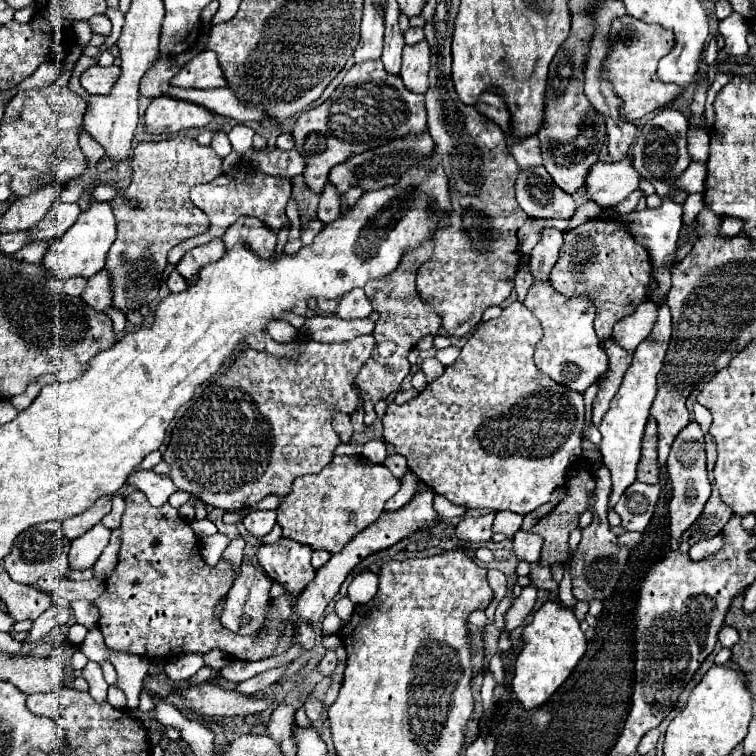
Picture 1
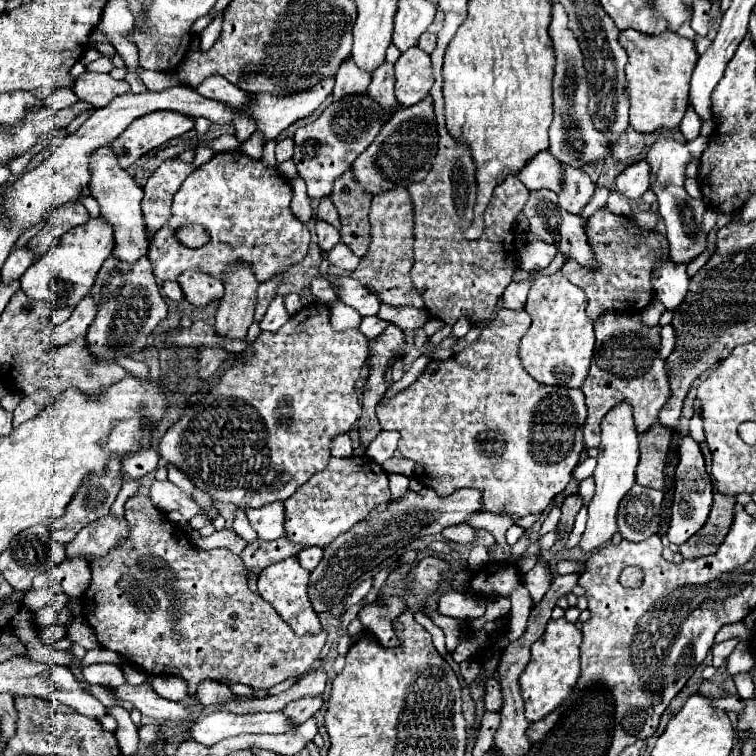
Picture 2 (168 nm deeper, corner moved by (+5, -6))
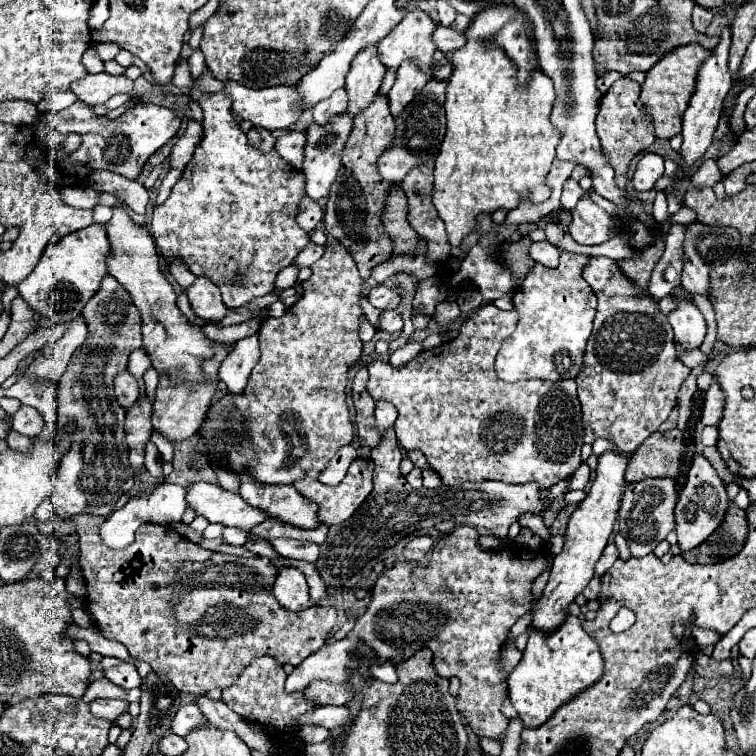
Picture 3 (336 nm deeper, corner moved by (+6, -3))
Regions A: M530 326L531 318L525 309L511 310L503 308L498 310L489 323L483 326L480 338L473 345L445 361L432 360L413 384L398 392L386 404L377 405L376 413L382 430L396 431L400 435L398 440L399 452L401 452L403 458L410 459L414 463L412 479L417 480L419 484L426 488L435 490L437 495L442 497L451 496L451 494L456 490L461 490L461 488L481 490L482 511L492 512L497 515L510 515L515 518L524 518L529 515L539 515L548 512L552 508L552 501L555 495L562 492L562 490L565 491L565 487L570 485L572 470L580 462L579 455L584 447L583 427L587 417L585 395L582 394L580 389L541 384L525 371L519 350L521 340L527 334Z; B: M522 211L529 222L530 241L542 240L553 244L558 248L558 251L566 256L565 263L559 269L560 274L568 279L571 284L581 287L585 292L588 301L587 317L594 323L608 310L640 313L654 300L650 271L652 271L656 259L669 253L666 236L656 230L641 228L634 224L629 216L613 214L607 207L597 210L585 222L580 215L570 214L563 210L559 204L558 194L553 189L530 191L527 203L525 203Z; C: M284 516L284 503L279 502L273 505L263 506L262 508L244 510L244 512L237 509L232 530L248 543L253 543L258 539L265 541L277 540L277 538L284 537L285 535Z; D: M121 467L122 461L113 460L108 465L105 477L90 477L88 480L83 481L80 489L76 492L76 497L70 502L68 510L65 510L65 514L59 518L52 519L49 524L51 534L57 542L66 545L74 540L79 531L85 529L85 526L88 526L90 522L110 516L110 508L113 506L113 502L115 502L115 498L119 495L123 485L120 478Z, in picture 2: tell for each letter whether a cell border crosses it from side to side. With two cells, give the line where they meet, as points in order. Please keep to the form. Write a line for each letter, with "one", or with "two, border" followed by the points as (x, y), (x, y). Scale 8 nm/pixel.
A: one
B: two, border (585, 222), (583, 224), (583, 231), (595, 264), (586, 266), (571, 256), (566, 257)
C: two, border (243, 512), (250, 525), (258, 538)
D: one

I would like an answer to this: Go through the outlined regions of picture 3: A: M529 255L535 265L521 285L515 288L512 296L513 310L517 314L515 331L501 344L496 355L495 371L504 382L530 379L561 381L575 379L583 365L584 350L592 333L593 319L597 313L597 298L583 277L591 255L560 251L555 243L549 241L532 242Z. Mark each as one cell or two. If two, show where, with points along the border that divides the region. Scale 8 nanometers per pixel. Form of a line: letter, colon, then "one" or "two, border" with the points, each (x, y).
A: two, border (561, 251), (558, 263), (553, 268), (538, 263), (535, 264)

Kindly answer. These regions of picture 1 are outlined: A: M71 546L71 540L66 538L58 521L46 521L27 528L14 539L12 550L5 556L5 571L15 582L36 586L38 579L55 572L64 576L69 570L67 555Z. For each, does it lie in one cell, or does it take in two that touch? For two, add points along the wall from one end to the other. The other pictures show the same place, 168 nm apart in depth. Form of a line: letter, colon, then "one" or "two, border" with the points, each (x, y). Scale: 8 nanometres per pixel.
A: one

